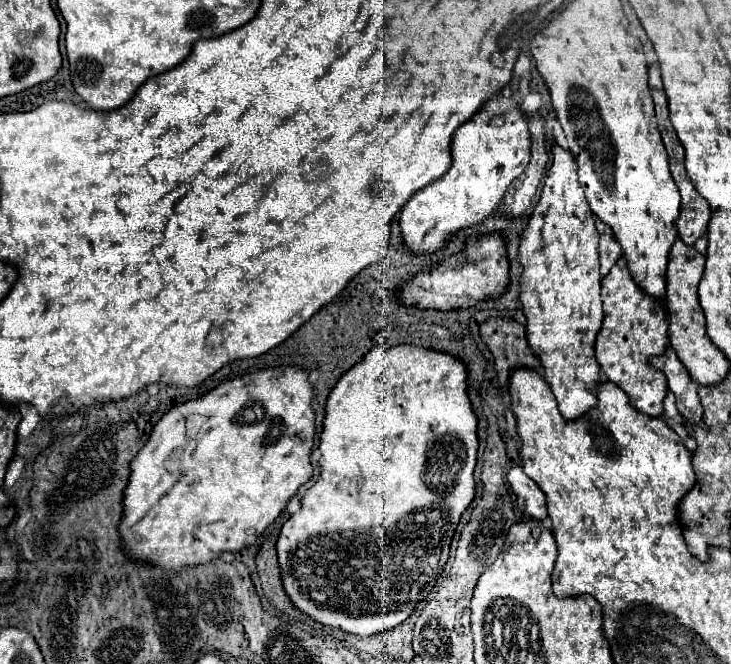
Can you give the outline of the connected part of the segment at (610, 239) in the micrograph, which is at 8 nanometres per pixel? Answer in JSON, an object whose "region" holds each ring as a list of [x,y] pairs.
{"region":[[[595,221],[597,225],[597,233],[599,233],[599,259],[601,259],[601,277],[605,277],[609,273],[609,269],[617,263],[617,259],[621,257],[621,247],[615,241],[609,225],[605,225],[603,221]]]}

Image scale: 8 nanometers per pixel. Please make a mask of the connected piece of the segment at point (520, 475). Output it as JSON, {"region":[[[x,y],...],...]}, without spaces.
{"region":[[[515,465],[509,475],[507,475],[509,483],[511,483],[511,489],[517,497],[517,505],[519,509],[535,519],[535,521],[543,521],[547,519],[547,501],[545,501],[545,495],[543,491],[537,487],[537,483],[533,483],[519,465]]]}

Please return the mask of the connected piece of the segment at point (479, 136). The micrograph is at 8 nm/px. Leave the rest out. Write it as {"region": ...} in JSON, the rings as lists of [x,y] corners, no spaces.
{"region":[[[515,103],[505,111],[505,125],[489,125],[493,115],[497,115],[497,111],[477,111],[453,133],[451,169],[435,183],[417,191],[403,207],[401,233],[405,247],[413,253],[433,253],[441,249],[455,231],[483,223],[499,207],[507,187],[525,171],[531,149],[527,115],[521,113]]]}

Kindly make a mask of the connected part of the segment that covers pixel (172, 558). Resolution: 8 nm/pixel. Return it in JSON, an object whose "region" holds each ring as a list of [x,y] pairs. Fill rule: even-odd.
{"region":[[[291,365],[291,367],[271,367],[271,369],[263,369],[263,371],[253,371],[253,373],[237,377],[233,381],[225,381],[225,383],[217,385],[213,391],[209,391],[207,395],[193,399],[193,401],[187,401],[183,405],[175,405],[173,409],[169,409],[163,415],[163,419],[153,427],[149,441],[145,443],[145,447],[139,451],[139,455],[131,463],[131,477],[129,477],[129,485],[125,489],[125,499],[123,499],[125,511],[123,511],[123,519],[119,525],[119,533],[123,539],[125,553],[133,559],[149,561],[153,565],[165,567],[167,571],[179,571],[179,569],[189,567],[189,565],[209,563],[211,559],[219,557],[223,551],[235,553],[243,547],[255,543],[255,539],[279,517],[279,513],[285,509],[287,501],[297,493],[297,489],[303,483],[307,483],[313,475],[311,447],[315,441],[317,427],[315,427],[315,411],[311,407],[311,401],[313,401],[313,383],[309,381],[309,369]],[[175,449],[181,449],[181,471],[169,473],[165,469],[165,461]]]}

